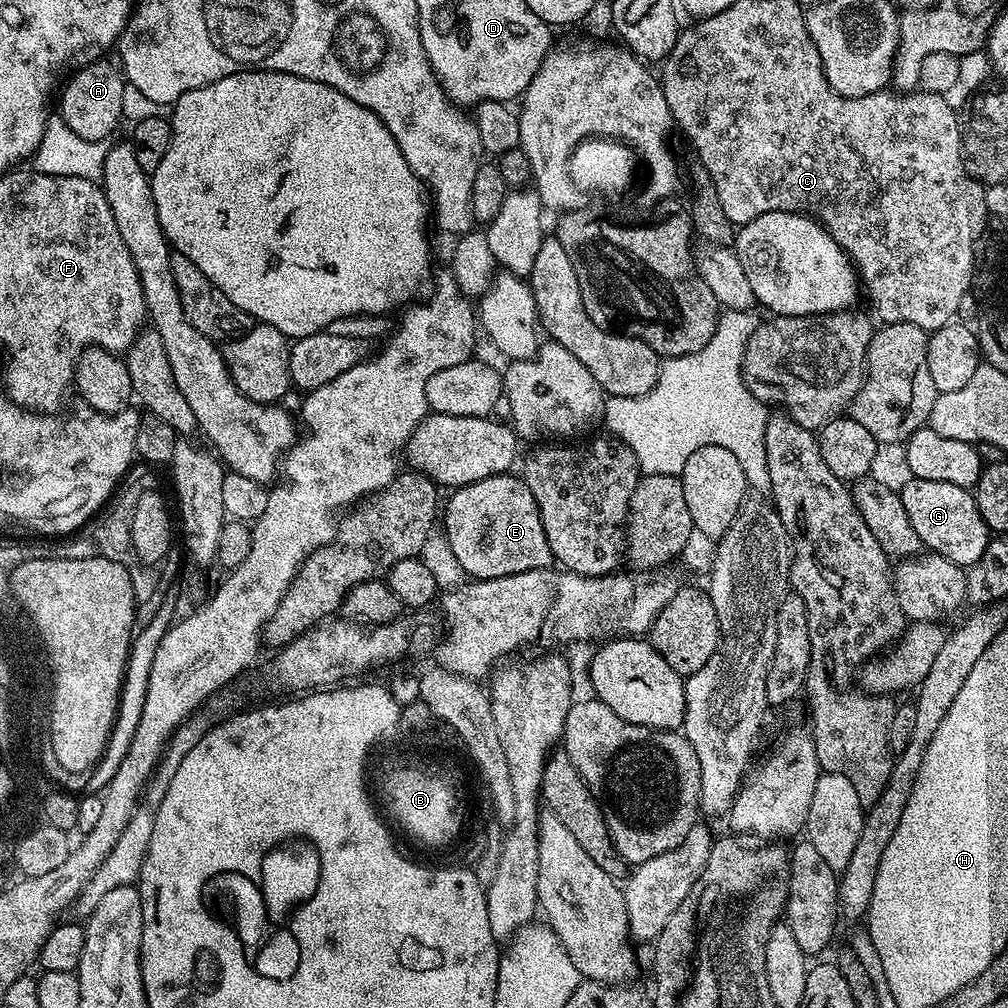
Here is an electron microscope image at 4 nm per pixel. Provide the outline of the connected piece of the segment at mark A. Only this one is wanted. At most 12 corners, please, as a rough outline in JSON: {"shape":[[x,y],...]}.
{"shape":[[97,59],[60,96],[80,138],[107,141],[122,123],[124,73]]}

